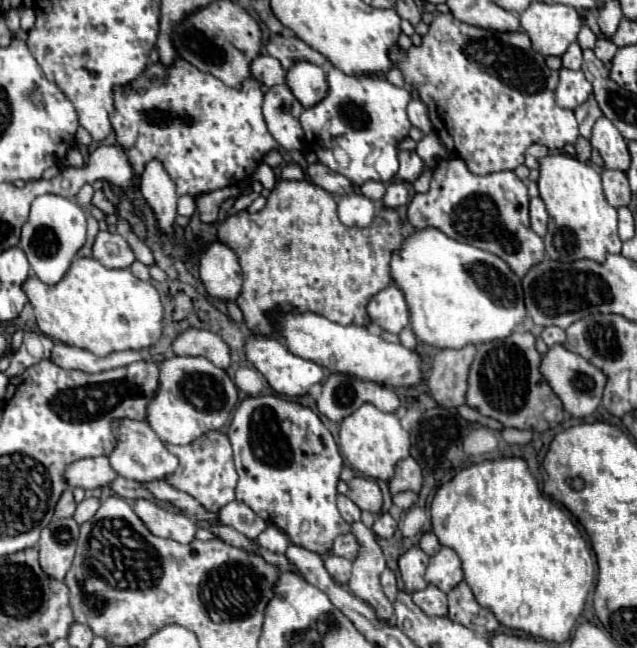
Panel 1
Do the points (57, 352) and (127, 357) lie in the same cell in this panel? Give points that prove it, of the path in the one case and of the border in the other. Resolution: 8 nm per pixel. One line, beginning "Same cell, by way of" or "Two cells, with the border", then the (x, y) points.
Same cell, by way of (87, 362)

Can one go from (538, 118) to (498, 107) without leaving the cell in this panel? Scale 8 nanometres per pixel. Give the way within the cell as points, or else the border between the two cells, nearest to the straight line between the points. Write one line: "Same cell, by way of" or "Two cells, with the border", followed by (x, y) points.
Same cell, by way of (506, 128), (502, 115)

